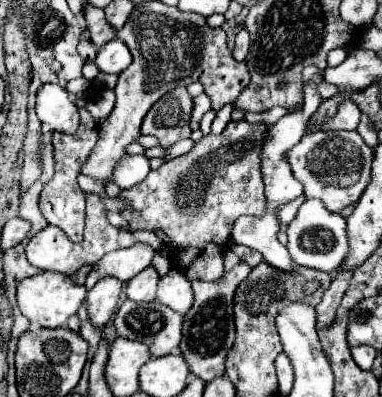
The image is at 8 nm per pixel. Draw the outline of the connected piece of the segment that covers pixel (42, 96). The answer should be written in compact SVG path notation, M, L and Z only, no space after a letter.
M43 83L37 91L35 111L41 123L61 133L75 133L79 127L79 113L73 97L61 85Z

